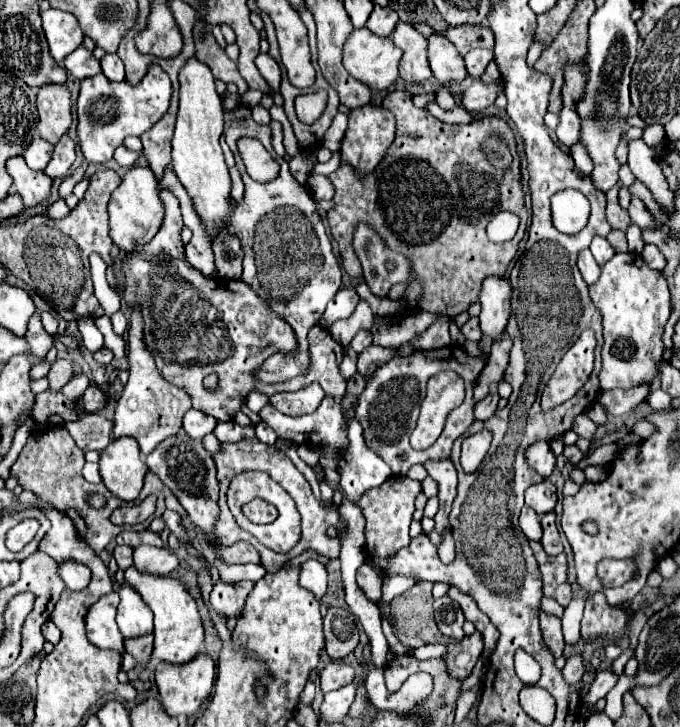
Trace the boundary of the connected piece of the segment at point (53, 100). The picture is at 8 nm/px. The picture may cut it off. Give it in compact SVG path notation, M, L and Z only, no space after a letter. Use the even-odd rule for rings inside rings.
M45 84L37 92L37 132L43 140L57 144L71 124L71 94L65 84Z

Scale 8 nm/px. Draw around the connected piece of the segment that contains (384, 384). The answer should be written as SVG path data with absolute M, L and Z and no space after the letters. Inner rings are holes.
M453 344L435 348L435 350L415 352L411 356L403 356L403 358L395 358L395 360L387 362L383 368L379 368L379 372L375 372L375 376L371 378L371 382L367 382L367 388L359 396L357 420L363 426L363 436L365 436L367 446L375 454L379 454L391 466L393 474L397 474L397 476L405 476L413 464L423 464L429 458L449 458L453 442L461 434L465 434L467 428L475 420L473 418L473 404L475 404L473 402L473 384L475 384L477 374L483 370L483 366L485 366L483 356L471 356L461 346L453 346ZM441 370L459 372L459 376L465 380L465 388L467 388L465 402L459 408L449 412L445 428L433 446L429 446L427 450L413 450L409 444L409 436L417 422L419 404L425 396L425 384L431 376L435 376Z

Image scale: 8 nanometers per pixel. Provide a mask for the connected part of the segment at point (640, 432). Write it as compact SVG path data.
M643 419L641 421L638 421L632 430L630 431L630 434L634 434L635 436L638 436L642 438L643 440L647 439L651 434L655 432L655 426L651 424L650 422L647 422L647 420Z

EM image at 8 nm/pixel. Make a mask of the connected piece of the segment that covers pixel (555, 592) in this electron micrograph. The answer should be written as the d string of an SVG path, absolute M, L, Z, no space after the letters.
M531 542L533 554L537 558L539 570L543 574L543 594L547 598L557 600L563 608L571 602L571 584L567 580L567 556L559 554L559 556L549 556L545 554L541 542Z

